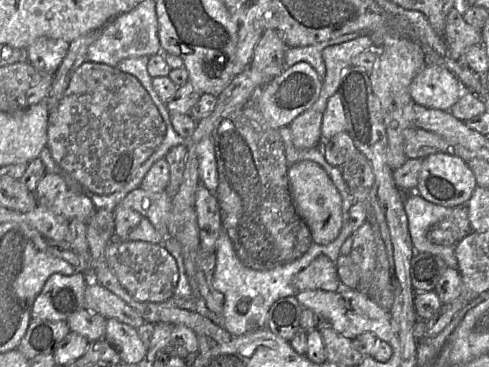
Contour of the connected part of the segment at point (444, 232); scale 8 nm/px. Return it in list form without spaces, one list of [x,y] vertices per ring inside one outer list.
[[[466,205],[453,207],[451,214],[435,223],[429,230],[429,238],[433,243],[447,246],[456,245],[470,232],[468,210]]]

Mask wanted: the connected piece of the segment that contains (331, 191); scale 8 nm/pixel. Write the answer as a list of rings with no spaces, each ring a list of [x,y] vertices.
[[[304,160],[288,167],[290,195],[297,214],[307,225],[312,241],[326,245],[337,238],[342,228],[341,196],[325,170],[317,163]]]

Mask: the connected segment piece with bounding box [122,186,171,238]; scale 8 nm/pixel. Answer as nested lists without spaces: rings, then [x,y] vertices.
[[[142,186],[127,193],[122,204],[147,218],[165,238],[171,215],[171,198],[166,192],[153,192]]]

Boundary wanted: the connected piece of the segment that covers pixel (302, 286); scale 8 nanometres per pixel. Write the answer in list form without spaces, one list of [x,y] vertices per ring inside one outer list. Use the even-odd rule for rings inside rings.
[[[320,255],[293,278],[293,286],[298,290],[339,291],[341,282],[334,262]]]

